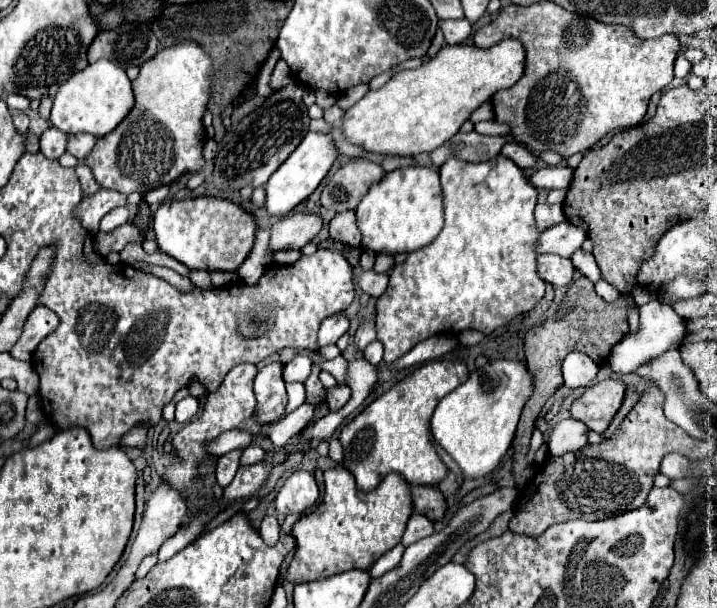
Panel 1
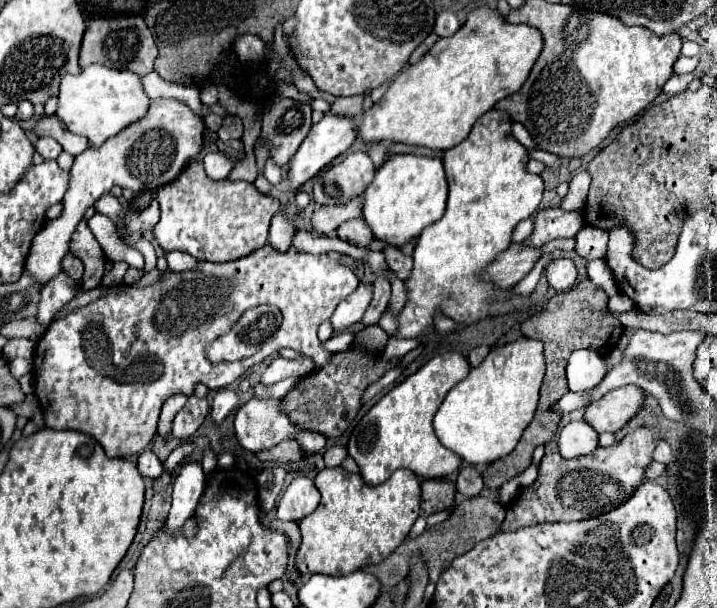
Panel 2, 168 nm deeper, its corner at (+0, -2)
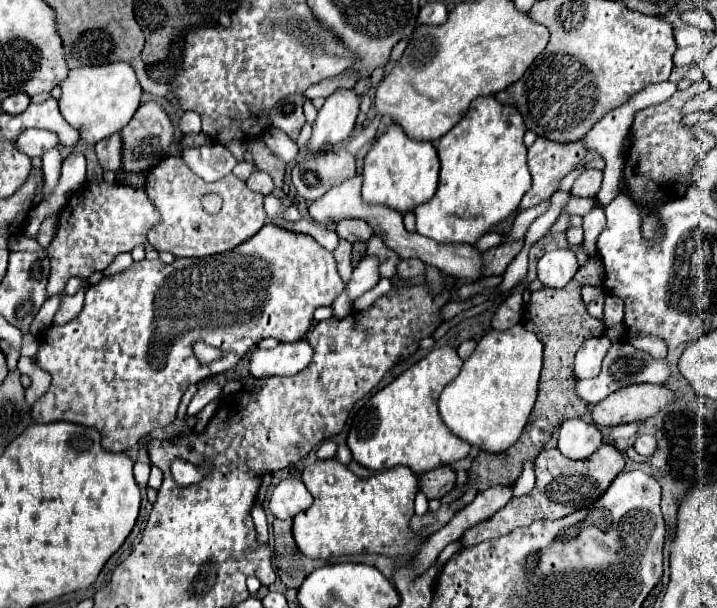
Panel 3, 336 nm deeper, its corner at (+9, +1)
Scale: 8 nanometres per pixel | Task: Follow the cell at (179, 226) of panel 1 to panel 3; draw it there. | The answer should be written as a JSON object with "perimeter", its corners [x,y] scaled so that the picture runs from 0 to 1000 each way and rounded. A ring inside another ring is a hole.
{"perimeter":[[[233,257],[213,280],[208,280],[202,313],[208,329],[225,349],[225,365],[205,388],[208,401],[219,414],[238,414],[247,424],[283,424],[303,414],[317,414],[347,395],[372,365],[367,319],[347,313],[344,303],[328,286],[317,286],[294,303],[280,299],[280,293],[258,273],[252,257]],[[289,316],[300,316],[311,326],[311,342],[305,352],[289,352],[280,342],[280,322]]]}

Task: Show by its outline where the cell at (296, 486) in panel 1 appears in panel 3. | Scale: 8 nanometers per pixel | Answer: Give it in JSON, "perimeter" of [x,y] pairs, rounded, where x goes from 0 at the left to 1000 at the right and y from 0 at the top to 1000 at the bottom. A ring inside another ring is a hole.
{"perimeter":[[[400,786],[384,799],[375,822],[375,839],[384,852],[400,855],[428,839],[434,829],[437,816],[425,803],[425,796],[417,786]]]}

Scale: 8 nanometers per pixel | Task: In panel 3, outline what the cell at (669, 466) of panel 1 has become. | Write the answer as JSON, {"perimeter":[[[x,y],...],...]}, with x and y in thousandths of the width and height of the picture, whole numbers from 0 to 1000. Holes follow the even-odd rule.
{"perimeter":[[[894,714],[894,717],[888,717],[888,724],[886,724],[886,730],[883,730],[883,737],[888,740],[888,747],[897,747],[897,750],[908,750],[914,734],[916,734],[916,727],[914,727],[914,720],[911,720],[908,714]]]}

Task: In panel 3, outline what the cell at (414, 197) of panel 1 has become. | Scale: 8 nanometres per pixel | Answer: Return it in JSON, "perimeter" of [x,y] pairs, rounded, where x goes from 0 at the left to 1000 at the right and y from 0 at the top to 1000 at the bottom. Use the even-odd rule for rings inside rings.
{"perimeter":[[[543,201],[537,217],[523,227],[517,247],[509,257],[506,329],[512,336],[534,336],[565,352],[604,326],[609,313],[609,296],[612,260],[607,240],[601,234],[584,234],[570,227],[554,201]]]}

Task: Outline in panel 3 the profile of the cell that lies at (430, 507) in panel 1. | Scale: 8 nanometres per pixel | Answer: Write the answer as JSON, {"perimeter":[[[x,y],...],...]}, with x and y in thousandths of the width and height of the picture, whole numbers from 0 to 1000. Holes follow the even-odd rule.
{"perimeter":[[[609,766],[590,780],[587,786],[587,809],[601,819],[618,819],[635,803],[635,773],[626,766]]]}

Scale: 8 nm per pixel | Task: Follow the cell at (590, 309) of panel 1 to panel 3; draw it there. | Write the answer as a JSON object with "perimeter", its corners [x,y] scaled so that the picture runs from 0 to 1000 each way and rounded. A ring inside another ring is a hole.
{"perimeter":[[[824,421],[816,438],[808,441],[802,457],[788,470],[788,474],[755,474],[741,480],[741,497],[732,507],[729,516],[729,536],[741,546],[749,549],[749,556],[757,563],[757,609],[755,609],[755,625],[752,625],[752,651],[741,678],[741,691],[735,694],[735,704],[729,707],[727,720],[704,740],[704,747],[679,747],[676,740],[668,743],[668,750],[660,757],[660,766],[654,773],[654,796],[643,803],[635,803],[629,813],[618,819],[618,826],[629,826],[640,819],[651,803],[662,803],[665,809],[679,806],[682,799],[715,799],[718,789],[729,776],[732,757],[746,760],[749,747],[757,740],[757,734],[768,724],[774,704],[794,688],[808,688],[819,678],[819,661],[810,658],[802,648],[805,622],[799,615],[799,586],[808,576],[808,569],[827,553],[841,553],[844,539],[838,526],[827,523],[819,516],[819,507],[810,493],[810,470],[838,470],[841,467],[841,438],[835,421]]]}

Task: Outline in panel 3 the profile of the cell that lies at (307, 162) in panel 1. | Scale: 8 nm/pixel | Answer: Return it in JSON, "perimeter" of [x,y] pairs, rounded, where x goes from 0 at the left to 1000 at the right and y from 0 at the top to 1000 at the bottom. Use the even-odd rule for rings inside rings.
{"perimeter":[[[478,145],[464,151],[442,188],[428,247],[453,250],[470,240],[473,234],[481,234],[495,207],[501,171],[503,171],[503,158],[498,158],[490,148]]]}

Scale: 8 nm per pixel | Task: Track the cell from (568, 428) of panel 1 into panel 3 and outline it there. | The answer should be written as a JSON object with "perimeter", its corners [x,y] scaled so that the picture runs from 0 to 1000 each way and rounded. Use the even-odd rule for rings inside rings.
{"perimeter":[[[808,688],[788,691],[780,704],[777,737],[796,757],[816,757],[841,730],[838,707],[830,697],[813,694]]]}

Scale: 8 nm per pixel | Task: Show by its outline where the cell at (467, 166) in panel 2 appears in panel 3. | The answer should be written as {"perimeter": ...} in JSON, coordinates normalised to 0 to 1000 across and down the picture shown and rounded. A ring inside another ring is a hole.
{"perimeter":[[[668,158],[657,168],[651,188],[643,194],[640,204],[635,204],[612,234],[609,234],[609,250],[612,250],[612,263],[615,263],[615,286],[612,286],[612,309],[607,316],[607,322],[593,332],[590,339],[582,339],[576,349],[582,355],[582,382],[587,388],[604,388],[604,395],[609,398],[651,398],[651,401],[662,401],[676,382],[682,382],[688,372],[693,372],[696,365],[702,365],[704,359],[710,359],[713,352],[721,349],[721,339],[729,326],[729,319],[741,309],[741,286],[738,286],[738,273],[735,273],[735,243],[729,237],[729,220],[732,220],[732,201],[727,194],[727,188],[721,184],[721,178],[715,174],[702,174],[696,171],[688,158]]]}

